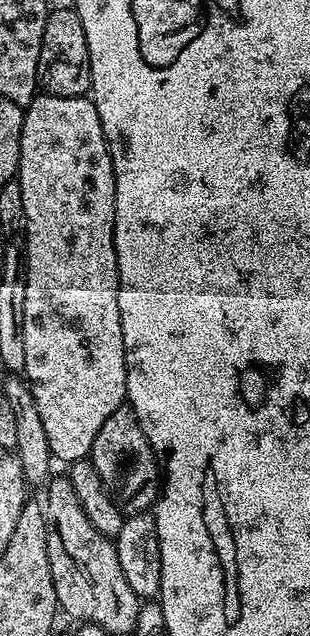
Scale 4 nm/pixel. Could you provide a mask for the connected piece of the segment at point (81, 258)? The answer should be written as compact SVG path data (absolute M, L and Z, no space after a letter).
M44 93L44 94L43 94L43 95L37 95L37 96L35 96L35 97L33 97L33 98L32 98L32 102L31 102L31 103L30 103L30 104L28 104L28 105L27 105L27 106L26 106L26 108L25 108L25 111L24 111L24 122L23 122L23 123L22 123L22 155L21 155L21 156L20 156L20 171L19 171L19 174L18 174L18 180L19 180L19 183L20 183L20 186L21 186L21 187L22 187L22 207L23 207L23 208L24 208L24 223L23 223L23 226L22 226L22 229L23 229L23 232L24 232L24 231L26 231L26 232L28 232L28 245L27 245L27 244L26 244L26 283L25 283L25 284L24 284L24 286L25 286L25 287L26 287L26 311L25 311L25 312L24 312L24 334L25 334L25 335L26 335L26 367L25 367L25 368L24 368L24 372L23 372L23 376L24 376L24 377L25 377L25 378L26 378L26 380L27 380L27 382L28 382L28 384L29 384L29 385L31 385L31 387L32 387L32 394L33 394L33 395L34 395L34 403L35 403L35 404L36 404L36 406L37 406L37 407L38 407L38 415L42 415L42 427L43 427L43 429L45 429L45 431L46 431L46 439L47 439L47 441L49 441L49 442L50 442L50 451L51 451L51 452L52 452L52 455L53 455L53 458L55 458L55 460L56 460L56 461L57 461L57 462L60 462L60 461L65 461L65 463L71 463L71 462L74 462L74 461L82 461L82 460L85 460L85 458L87 458L87 457L88 457L88 456L89 456L89 454L91 454L91 452L92 452L92 448L93 448L93 447L94 447L94 439L98 439L98 431L102 431L102 423L106 423L106 419L110 419L110 415L114 415L114 411L118 411L118 407L119 407L119 406L120 406L120 405L122 405L122 404L125 404L125 401L126 401L126 398L127 398L127 395L128 395L128 388L127 388L127 387L126 387L126 375L127 375L127 374L128 374L128 368L127 368L127 367L126 367L126 359L125 359L125 358L124 358L124 340L123 340L123 339L122 339L122 319L121 319L121 318L120 318L120 312L119 312L119 311L118 311L118 295L117 295L117 294L116 294L116 292L117 292L117 291L119 291L119 290L120 290L120 276L119 276L119 275L118 275L118 263L117 263L117 262L116 262L116 248L115 248L115 247L114 247L114 231L115 231L115 230L116 230L116 173L115 173L115 171L113 171L113 170L112 170L112 156L111 156L111 155L110 155L110 151L109 151L109 150L108 150L108 140L106 140L106 138L104 138L104 132L103 132L103 131L102 131L102 119L101 119L101 118L100 118L100 116L99 116L99 115L98 115L98 111L97 111L97 110L96 110L96 105L95 105L95 103L94 103L94 102L92 102L92 98L91 98L91 96L88 96L88 95L85 95L85 96L83 96L83 97L63 97L63 96L62 96L62 95L54 95L54 94L53 94L53 93Z

